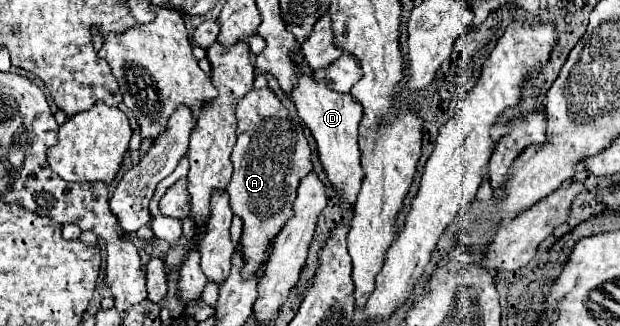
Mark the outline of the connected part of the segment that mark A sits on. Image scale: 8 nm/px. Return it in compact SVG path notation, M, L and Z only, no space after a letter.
M269 87L253 89L237 103L237 121L237 143L231 153L233 177L227 185L227 193L231 197L233 213L243 219L243 277L251 277L265 261L269 241L293 215L291 205L295 201L297 185L313 165L303 127L289 119L287 109Z

